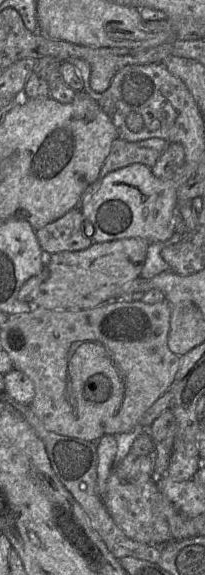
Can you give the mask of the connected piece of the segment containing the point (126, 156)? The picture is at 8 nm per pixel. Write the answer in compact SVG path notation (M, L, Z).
M117 137L112 143L97 180L102 181L108 173L131 164L139 163L151 168L160 155L161 152L157 150L141 147L136 142L128 142Z

